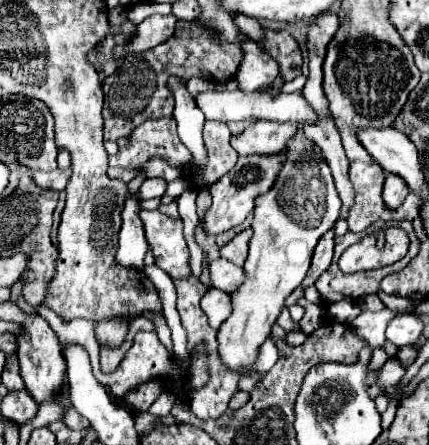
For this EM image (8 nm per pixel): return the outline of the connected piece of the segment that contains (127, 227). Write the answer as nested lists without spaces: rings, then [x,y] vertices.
[[[135,194],[125,202],[123,226],[119,230],[119,246],[115,252],[115,262],[123,268],[135,268],[135,270],[145,268],[145,254],[149,250],[149,244],[145,242],[143,226],[137,216],[139,210],[141,210],[141,206],[139,206],[139,198]]]

